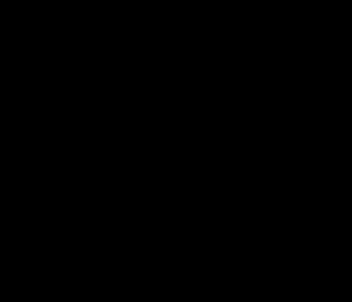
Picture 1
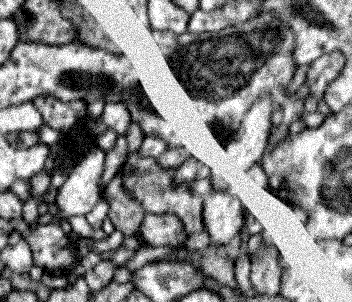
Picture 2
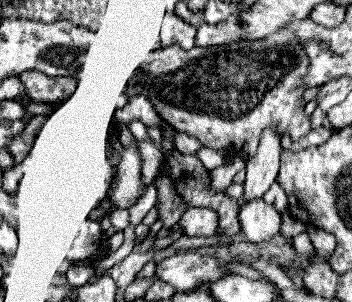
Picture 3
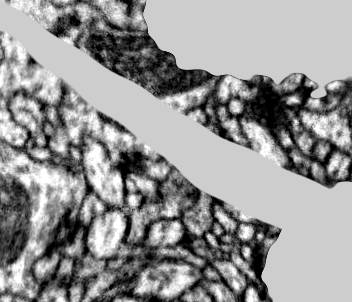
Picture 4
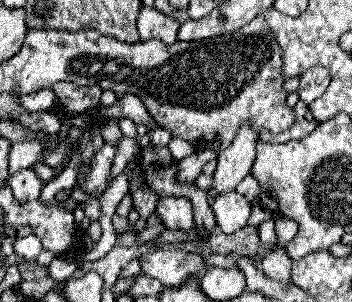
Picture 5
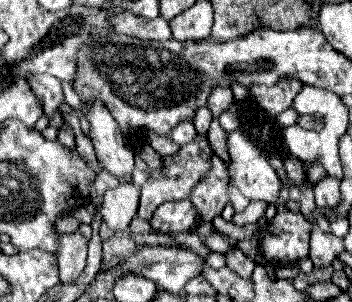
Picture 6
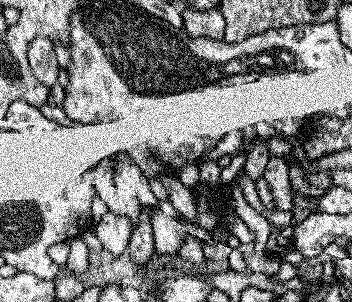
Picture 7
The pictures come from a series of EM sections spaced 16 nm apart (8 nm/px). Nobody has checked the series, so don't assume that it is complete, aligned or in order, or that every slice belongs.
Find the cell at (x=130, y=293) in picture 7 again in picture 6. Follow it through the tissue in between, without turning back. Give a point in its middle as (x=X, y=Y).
(x=133, y=292)

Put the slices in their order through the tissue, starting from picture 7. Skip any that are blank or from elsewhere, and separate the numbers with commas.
7, 5, 3, 4, 2, 6

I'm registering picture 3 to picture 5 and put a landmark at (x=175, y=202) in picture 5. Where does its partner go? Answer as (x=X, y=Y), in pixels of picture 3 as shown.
(x=202, y=211)

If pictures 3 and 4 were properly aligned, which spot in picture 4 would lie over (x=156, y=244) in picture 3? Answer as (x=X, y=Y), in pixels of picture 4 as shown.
(x=206, y=251)

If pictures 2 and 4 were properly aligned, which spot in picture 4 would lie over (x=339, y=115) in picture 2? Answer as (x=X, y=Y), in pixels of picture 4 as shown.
(x=13, y=151)

